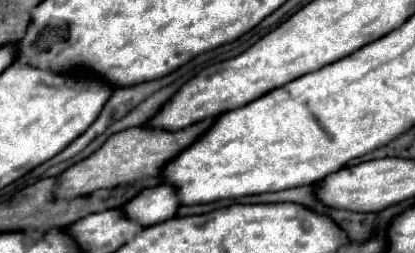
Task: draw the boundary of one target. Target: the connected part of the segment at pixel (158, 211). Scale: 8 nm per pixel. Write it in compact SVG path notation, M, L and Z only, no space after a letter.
M159 184L143 190L123 208L127 208L127 214L135 216L135 220L143 220L143 224L153 226L177 216L179 190L173 184Z

